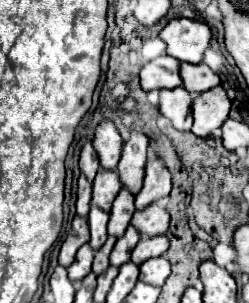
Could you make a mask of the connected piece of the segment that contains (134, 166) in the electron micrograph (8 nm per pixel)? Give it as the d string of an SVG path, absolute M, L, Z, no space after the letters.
M132 130L130 138L122 146L118 174L120 174L122 184L132 194L136 194L142 188L144 166L146 166L146 148L148 148L148 138L144 132L138 132L138 130Z

